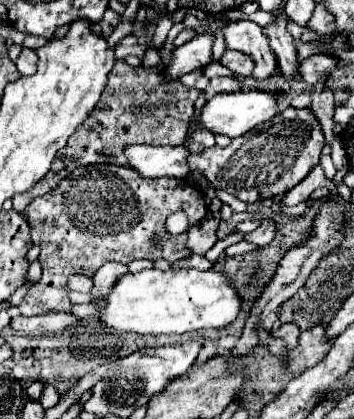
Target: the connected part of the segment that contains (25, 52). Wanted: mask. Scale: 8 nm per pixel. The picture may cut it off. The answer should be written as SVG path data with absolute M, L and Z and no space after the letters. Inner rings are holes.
M24 47L24 49L22 49L22 53L20 53L20 57L18 57L18 61L16 61L16 67L18 67L20 75L34 75L36 61L38 61L36 51L32 51L32 49L26 49L26 47Z

